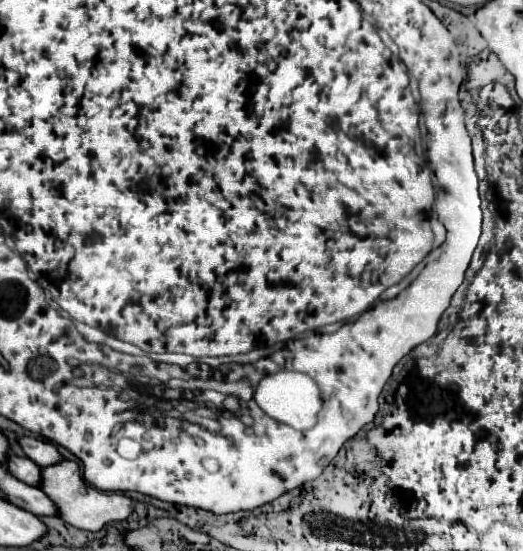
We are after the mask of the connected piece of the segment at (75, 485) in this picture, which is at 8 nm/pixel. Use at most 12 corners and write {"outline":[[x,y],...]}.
{"outline":[[78,464],[42,468],[62,520],[98,532],[128,520],[134,500],[96,490]]}

